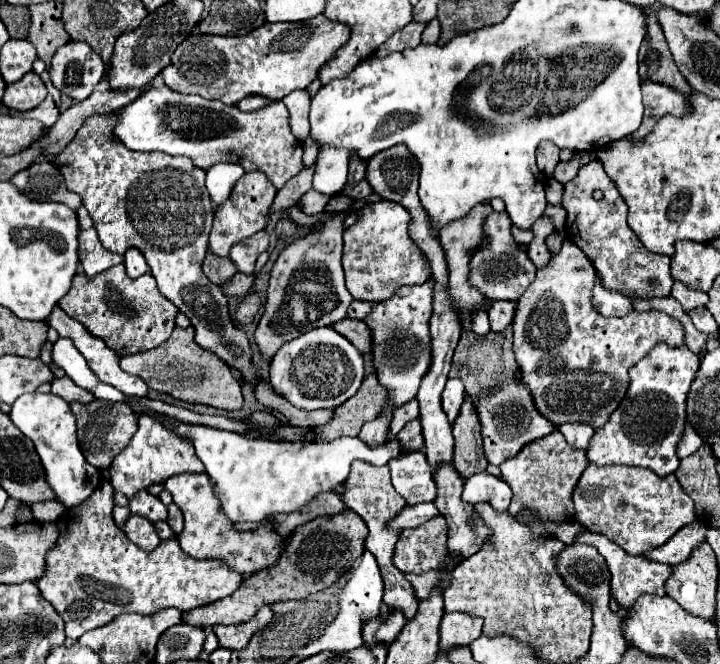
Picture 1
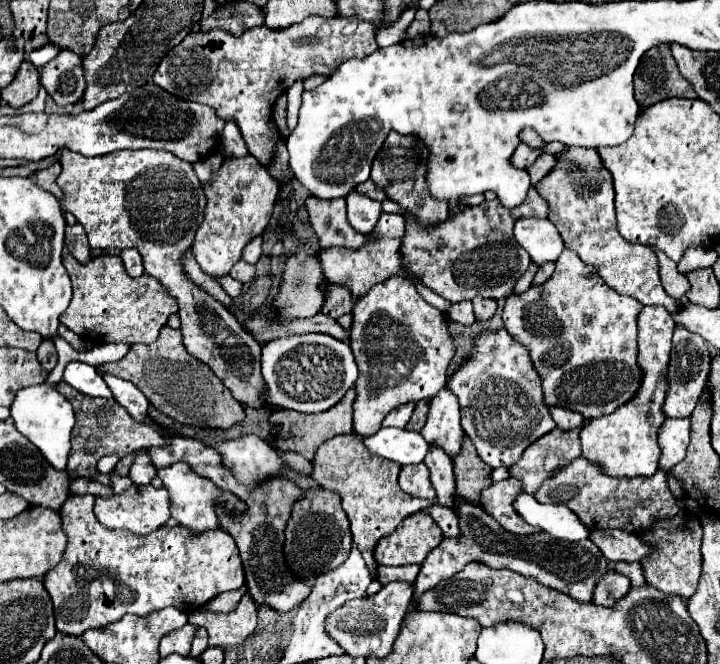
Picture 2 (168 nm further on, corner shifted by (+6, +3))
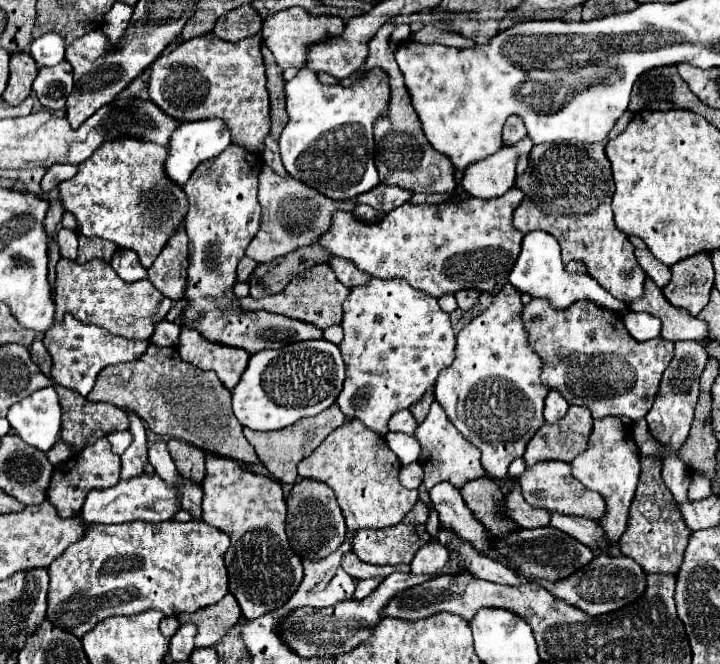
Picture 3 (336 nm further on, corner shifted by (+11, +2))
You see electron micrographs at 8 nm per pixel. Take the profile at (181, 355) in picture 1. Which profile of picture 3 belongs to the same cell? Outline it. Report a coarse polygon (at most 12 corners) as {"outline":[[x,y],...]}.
{"outline":[[176,348],[106,366],[86,396],[154,434],[260,464],[214,372]]}

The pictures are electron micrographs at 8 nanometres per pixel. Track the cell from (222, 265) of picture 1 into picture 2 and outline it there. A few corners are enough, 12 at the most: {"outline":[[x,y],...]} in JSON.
{"outline":[[231,275],[217,277],[229,297],[241,295],[241,283]]}

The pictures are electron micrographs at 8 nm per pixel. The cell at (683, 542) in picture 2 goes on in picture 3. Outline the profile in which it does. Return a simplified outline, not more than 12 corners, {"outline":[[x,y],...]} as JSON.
{"outline":[[640,456],[640,482],[618,546],[646,574],[678,574],[690,530]]}

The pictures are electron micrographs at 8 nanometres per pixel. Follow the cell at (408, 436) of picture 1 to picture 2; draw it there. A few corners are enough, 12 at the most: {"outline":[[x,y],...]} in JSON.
{"outline":[[419,401],[405,429],[421,431],[429,401]]}

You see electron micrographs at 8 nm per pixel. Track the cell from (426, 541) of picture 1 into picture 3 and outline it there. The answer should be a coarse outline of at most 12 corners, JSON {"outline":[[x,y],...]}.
{"outline":[[424,502],[390,528],[362,528],[352,552],[368,564],[410,564],[430,542]]}

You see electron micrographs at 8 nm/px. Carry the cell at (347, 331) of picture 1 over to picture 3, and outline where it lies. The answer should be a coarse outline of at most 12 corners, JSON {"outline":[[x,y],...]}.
{"outline":[[230,144],[184,186],[182,324],[248,354],[322,330],[248,312],[260,154]]}

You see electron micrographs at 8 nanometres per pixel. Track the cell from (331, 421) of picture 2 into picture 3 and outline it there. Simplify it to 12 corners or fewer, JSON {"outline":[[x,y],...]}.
{"outline":[[338,404],[258,434],[244,430],[276,480],[294,484],[298,464],[344,420]]}

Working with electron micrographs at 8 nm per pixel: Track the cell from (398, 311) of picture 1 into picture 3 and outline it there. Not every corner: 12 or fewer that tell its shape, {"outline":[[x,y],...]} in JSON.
{"outline":[[372,278],[344,302],[336,402],[380,436],[454,362],[436,298]]}

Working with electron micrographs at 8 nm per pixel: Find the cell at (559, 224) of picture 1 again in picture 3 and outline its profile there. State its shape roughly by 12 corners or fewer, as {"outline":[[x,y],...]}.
{"outline":[[522,192],[336,212],[320,244],[440,298],[496,292]]}

